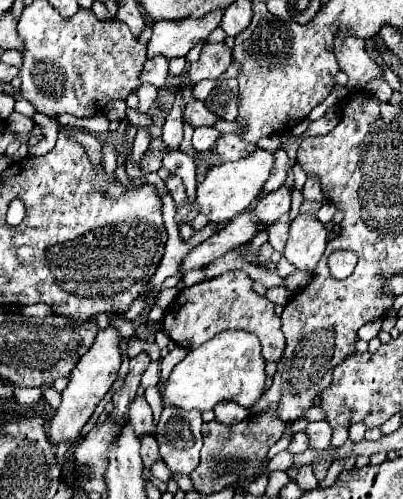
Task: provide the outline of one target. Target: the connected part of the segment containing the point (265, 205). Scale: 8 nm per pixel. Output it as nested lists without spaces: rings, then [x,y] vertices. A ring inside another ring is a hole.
[[[283,186],[271,194],[265,194],[259,200],[259,204],[253,208],[253,214],[255,214],[255,222],[261,222],[263,226],[271,226],[289,210],[291,210],[291,190]]]

